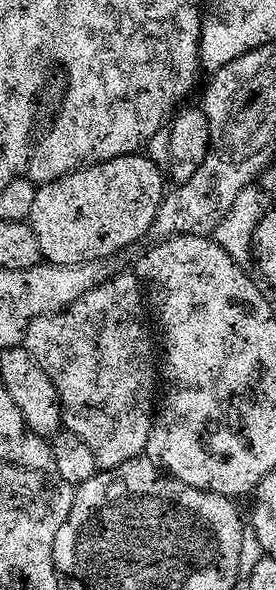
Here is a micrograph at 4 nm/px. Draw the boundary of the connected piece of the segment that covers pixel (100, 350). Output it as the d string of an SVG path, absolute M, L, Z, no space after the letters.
M114 272L66 309L30 321L25 332L24 349L33 356L35 363L39 363L39 367L43 367L43 371L47 371L51 383L55 383L55 391L59 391L64 428L91 447L101 469L119 467L119 463L127 463L127 459L142 456L149 432L155 424L159 353L153 350L153 341L149 338L145 305L147 309L147 297L136 272Z

